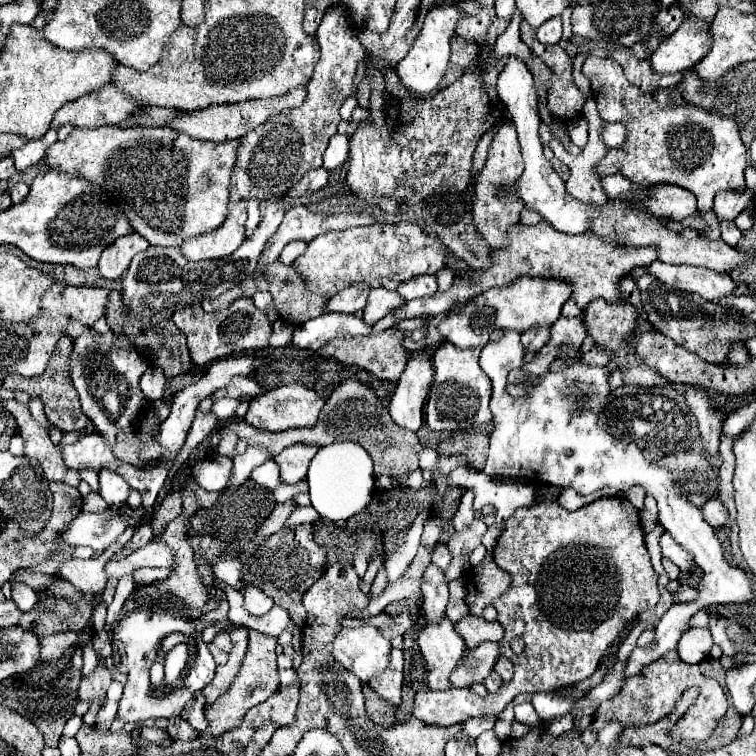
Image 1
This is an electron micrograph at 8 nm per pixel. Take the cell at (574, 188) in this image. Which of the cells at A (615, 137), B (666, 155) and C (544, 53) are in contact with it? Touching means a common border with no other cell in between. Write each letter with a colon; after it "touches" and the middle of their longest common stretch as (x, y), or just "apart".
A: touches (601, 137)
B: touches (597, 109)
C: touches (583, 106)

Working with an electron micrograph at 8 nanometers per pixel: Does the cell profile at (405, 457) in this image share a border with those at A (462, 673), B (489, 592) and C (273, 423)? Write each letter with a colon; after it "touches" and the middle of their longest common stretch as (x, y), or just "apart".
A: apart
B: apart
C: touches (307, 426)

